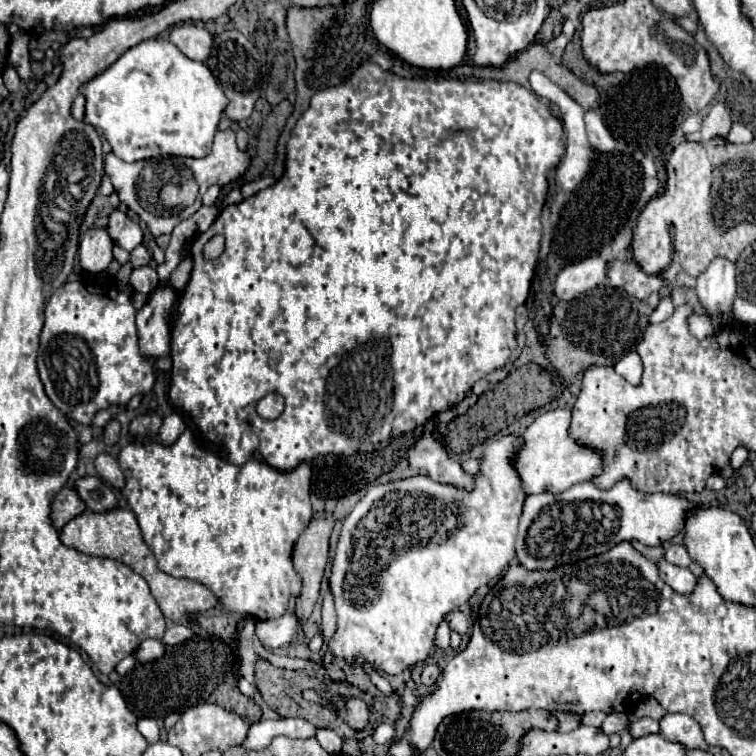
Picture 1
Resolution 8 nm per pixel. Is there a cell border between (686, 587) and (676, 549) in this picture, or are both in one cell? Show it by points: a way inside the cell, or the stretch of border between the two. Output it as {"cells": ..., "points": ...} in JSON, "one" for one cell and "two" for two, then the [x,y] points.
{"cells":"two","points":[[664,557],[665,560],[668,560],[669,562],[671,562],[671,564],[674,564],[675,566],[689,567]]}

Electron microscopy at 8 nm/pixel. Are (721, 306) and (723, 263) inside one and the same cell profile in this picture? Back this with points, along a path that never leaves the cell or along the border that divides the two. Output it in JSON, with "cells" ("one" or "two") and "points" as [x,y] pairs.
{"cells":"one","points":[[723,300],[719,267]]}

